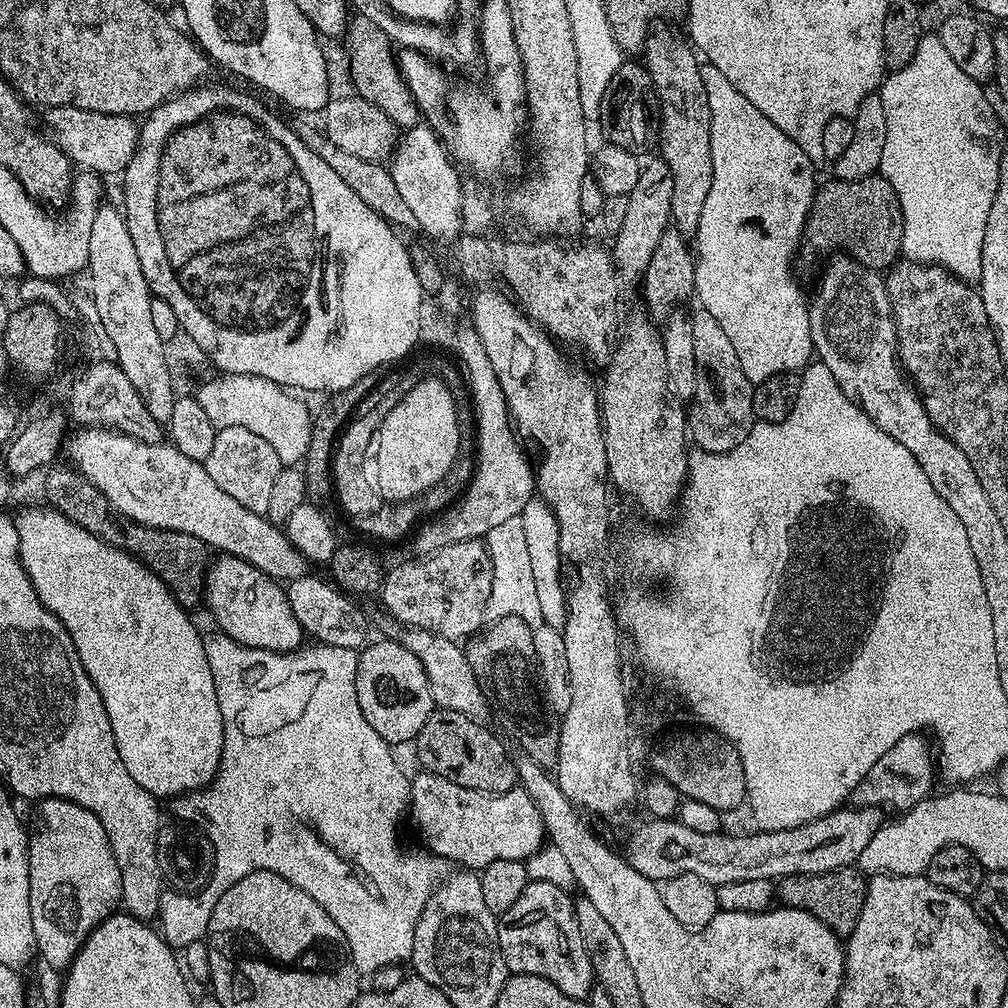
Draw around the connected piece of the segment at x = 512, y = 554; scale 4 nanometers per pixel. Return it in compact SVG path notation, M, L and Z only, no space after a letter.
M515 516L499 526L494 526L486 537L488 553L494 566L494 582L490 586L490 602L488 603L487 619L501 620L507 616L522 618L534 629L545 623L542 618L542 609L538 603L534 573L530 566L530 553L526 543L526 533L522 527L522 518Z

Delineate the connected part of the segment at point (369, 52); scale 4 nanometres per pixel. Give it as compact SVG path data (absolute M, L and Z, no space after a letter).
M356 14L349 19L346 41L348 40L348 72L352 75L355 95L366 102L374 102L378 110L382 110L396 124L397 129L407 130L421 123L422 113L416 104L414 94L411 93L404 81L400 70L394 43L363 14Z

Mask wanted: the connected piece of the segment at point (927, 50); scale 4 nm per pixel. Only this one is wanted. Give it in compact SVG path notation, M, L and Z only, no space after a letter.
M921 35L918 46L914 50L914 58L910 58L908 64L901 64L895 70L889 71L883 78L883 83L878 89L878 95L882 102L882 110L886 110L886 143L882 150L882 162L879 175L884 176L894 186L898 194L898 202L902 206L902 218L904 219L904 233L902 234L901 253L909 261L918 264L937 264L940 268L951 272L960 280L969 282L979 281L982 274L982 238L986 238L986 218L990 218L990 206L994 206L994 194L998 194L998 166L1000 165L1000 120L988 101L988 96L983 92L981 81L970 78L950 53L946 46L942 46L939 35Z

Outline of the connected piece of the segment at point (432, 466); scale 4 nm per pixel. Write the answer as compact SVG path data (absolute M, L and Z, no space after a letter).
M423 378L382 422L374 441L377 486L381 497L388 500L412 500L431 493L454 466L460 455L460 431L456 403L439 378Z

